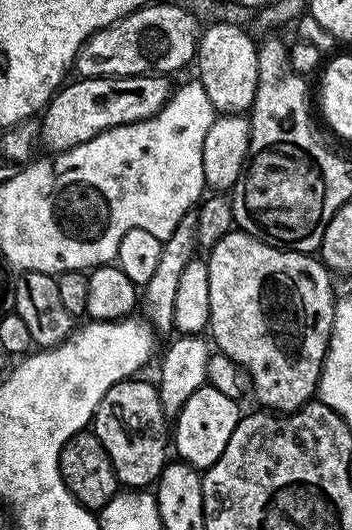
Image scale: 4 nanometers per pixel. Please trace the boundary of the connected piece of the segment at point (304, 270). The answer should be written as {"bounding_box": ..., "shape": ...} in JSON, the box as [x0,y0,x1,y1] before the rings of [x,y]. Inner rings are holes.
{"bounding_box":[207,228,335,414],"shape":[[[236,228],[208,251],[207,261],[211,280],[211,312],[207,330],[212,345],[243,367],[249,376],[252,397],[257,397],[266,411],[292,414],[314,401],[329,351],[335,305],[334,279],[325,269],[324,262],[313,254],[280,250]]]}

